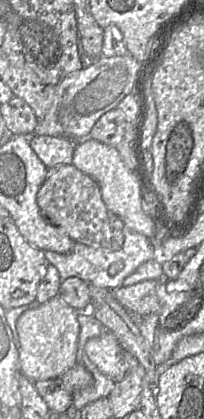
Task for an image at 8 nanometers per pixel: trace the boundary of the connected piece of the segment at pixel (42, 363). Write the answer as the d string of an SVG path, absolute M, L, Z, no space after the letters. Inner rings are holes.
M56 296L25 311L17 320L20 373L32 382L59 378L76 364L80 325L78 310Z

